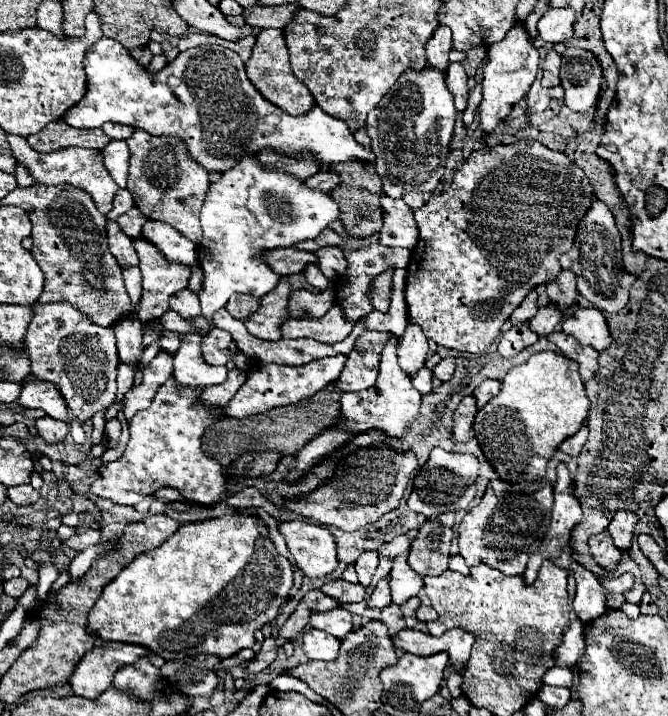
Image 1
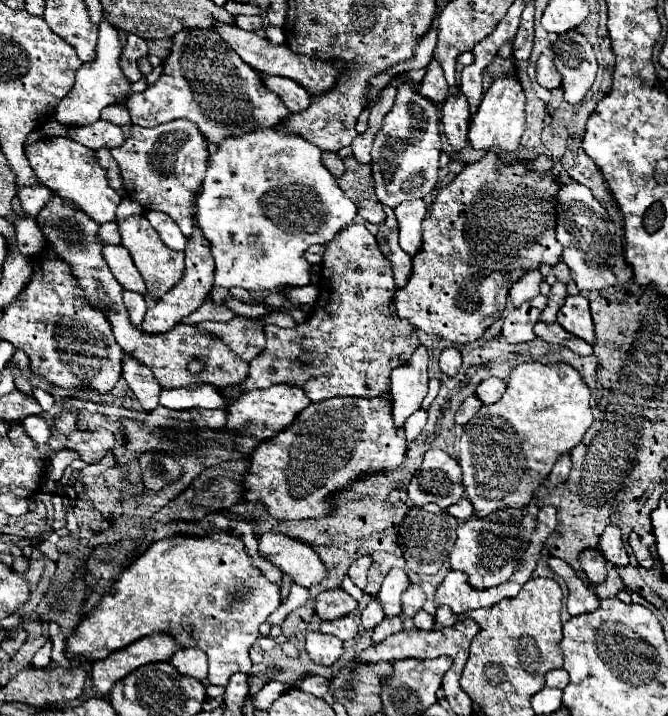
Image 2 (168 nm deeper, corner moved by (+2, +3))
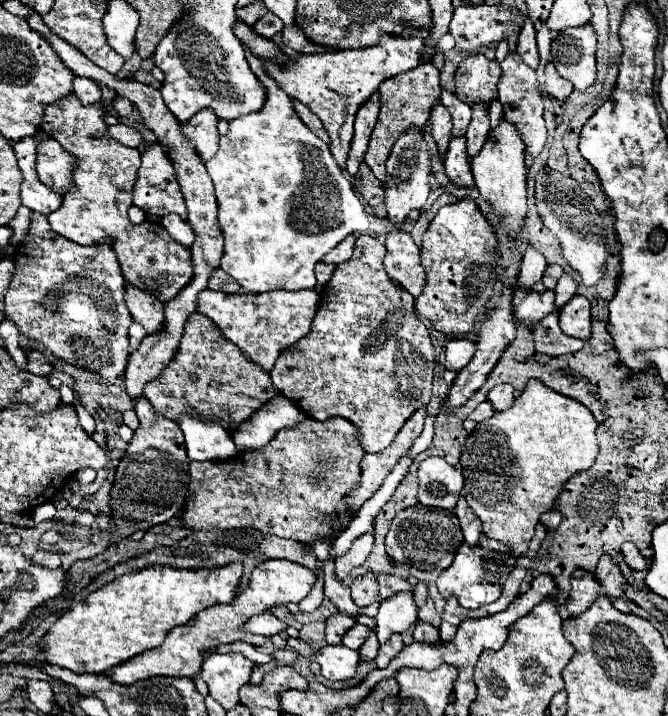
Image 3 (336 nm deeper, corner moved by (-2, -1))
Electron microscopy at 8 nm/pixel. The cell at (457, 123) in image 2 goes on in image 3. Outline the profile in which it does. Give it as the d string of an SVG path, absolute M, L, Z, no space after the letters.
M452 138L450 140L450 148L444 156L444 168L446 168L444 170L446 176L456 186L464 186L464 188L474 186L470 164L466 162L466 138Z

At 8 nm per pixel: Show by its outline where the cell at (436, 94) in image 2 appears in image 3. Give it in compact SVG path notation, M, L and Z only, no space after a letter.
M436 104L432 114L430 114L430 128L432 128L432 138L438 146L438 156L444 158L446 150L448 150L448 142L452 138L450 130L452 130L452 118L448 114L448 110L444 110L442 104Z

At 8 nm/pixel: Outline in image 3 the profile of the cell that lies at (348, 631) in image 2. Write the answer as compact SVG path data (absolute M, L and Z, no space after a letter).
M356 624L352 630L348 630L348 634L344 634L344 646L346 648L352 648L352 650L358 650L366 642L366 638L370 636L368 632L370 630L366 626Z

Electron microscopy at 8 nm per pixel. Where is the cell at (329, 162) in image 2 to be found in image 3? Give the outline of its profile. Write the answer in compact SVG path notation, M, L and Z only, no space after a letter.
M432 22L428 26L418 28L414 34L384 34L376 46L370 48L356 48L356 50L338 50L328 54L312 54L300 56L292 60L292 66L272 66L272 62L264 62L280 88L294 100L304 102L324 124L330 134L330 150L336 162L344 168L344 160L348 156L348 146L352 140L354 130L354 116L358 108L368 100L368 96L378 90L378 86L406 70L412 70L422 64L424 60L424 46L428 42L432 30Z

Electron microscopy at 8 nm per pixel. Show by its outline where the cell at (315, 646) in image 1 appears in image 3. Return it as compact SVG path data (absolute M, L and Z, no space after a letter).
M324 646L314 654L316 662L322 666L322 676L330 682L350 680L356 676L360 656L346 646Z

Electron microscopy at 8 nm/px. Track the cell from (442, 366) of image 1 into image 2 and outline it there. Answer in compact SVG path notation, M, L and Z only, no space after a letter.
M446 348L446 350L442 350L442 354L440 354L440 368L442 368L442 372L444 372L446 376L454 376L454 374L458 372L460 364L462 364L460 350L456 350L456 348Z

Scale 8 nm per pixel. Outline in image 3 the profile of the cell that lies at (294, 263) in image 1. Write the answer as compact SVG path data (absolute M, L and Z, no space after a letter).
M354 236L344 238L344 242L340 242L340 246L336 246L336 250L332 250L328 256L324 256L322 262L328 262L328 264L340 264L340 262L346 262L346 260L352 256L354 242L356 242Z

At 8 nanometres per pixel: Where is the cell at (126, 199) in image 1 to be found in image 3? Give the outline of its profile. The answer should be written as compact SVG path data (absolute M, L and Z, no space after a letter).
M32 212L28 234L26 234L24 242L20 242L20 246L18 246L16 252L14 252L14 272L12 272L10 286L8 286L6 294L4 294L4 304L6 304L4 312L6 312L6 318L12 320L24 336L28 336L32 342L42 344L42 346L44 346L46 350L50 350L56 358L66 360L66 362L72 362L72 364L78 364L78 366L82 366L82 368L86 368L86 370L90 370L90 372L96 372L96 374L100 374L100 376L104 376L104 378L112 378L112 380L114 380L114 378L120 378L120 376L124 374L124 366L126 366L126 362L128 362L128 354L124 354L124 350L128 348L128 328L130 328L130 324L132 324L132 314L128 312L126 302L124 302L124 286L126 286L126 282L124 282L124 276L120 274L120 266L118 266L118 262L116 262L116 254L114 254L112 246L80 246L80 244L76 244L76 242L72 242L72 240L66 240L64 236L58 236L58 234L50 228L48 216L38 214L38 212Z

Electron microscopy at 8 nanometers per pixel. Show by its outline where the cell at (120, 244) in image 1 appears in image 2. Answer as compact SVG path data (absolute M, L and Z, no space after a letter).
M106 244L102 248L102 254L112 270L112 274L116 276L116 280L122 284L124 290L132 290L132 292L140 292L144 294L144 282L140 272L136 270L132 256L128 254L128 250L124 250L122 244Z

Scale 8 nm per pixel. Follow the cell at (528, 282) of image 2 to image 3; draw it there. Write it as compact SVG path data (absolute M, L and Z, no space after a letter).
M528 246L528 250L524 252L522 264L520 264L520 276L518 282L524 286L524 290L530 290L530 286L534 282L542 280L542 274L546 270L546 258L532 246Z

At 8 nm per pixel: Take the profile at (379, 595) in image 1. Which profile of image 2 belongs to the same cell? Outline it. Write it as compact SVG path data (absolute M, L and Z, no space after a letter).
M374 596L374 598L370 598L368 606L362 610L362 626L364 628L374 628L382 618L384 618L384 610L380 606L378 596Z

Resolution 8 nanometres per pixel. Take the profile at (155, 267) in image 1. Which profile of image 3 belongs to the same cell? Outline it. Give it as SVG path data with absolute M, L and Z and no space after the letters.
M74 92L48 104L44 110L40 130L76 158L72 170L74 186L64 194L62 206L48 214L50 226L56 234L84 246L112 234L112 248L116 250L124 280L130 286L154 294L160 302L170 302L194 276L192 252L190 248L180 246L162 224L142 222L140 226L132 226L132 222L128 222L126 214L132 206L132 188L140 168L140 152L136 148L122 146L108 134L108 126L104 122L106 114L108 110L102 102L84 106Z

